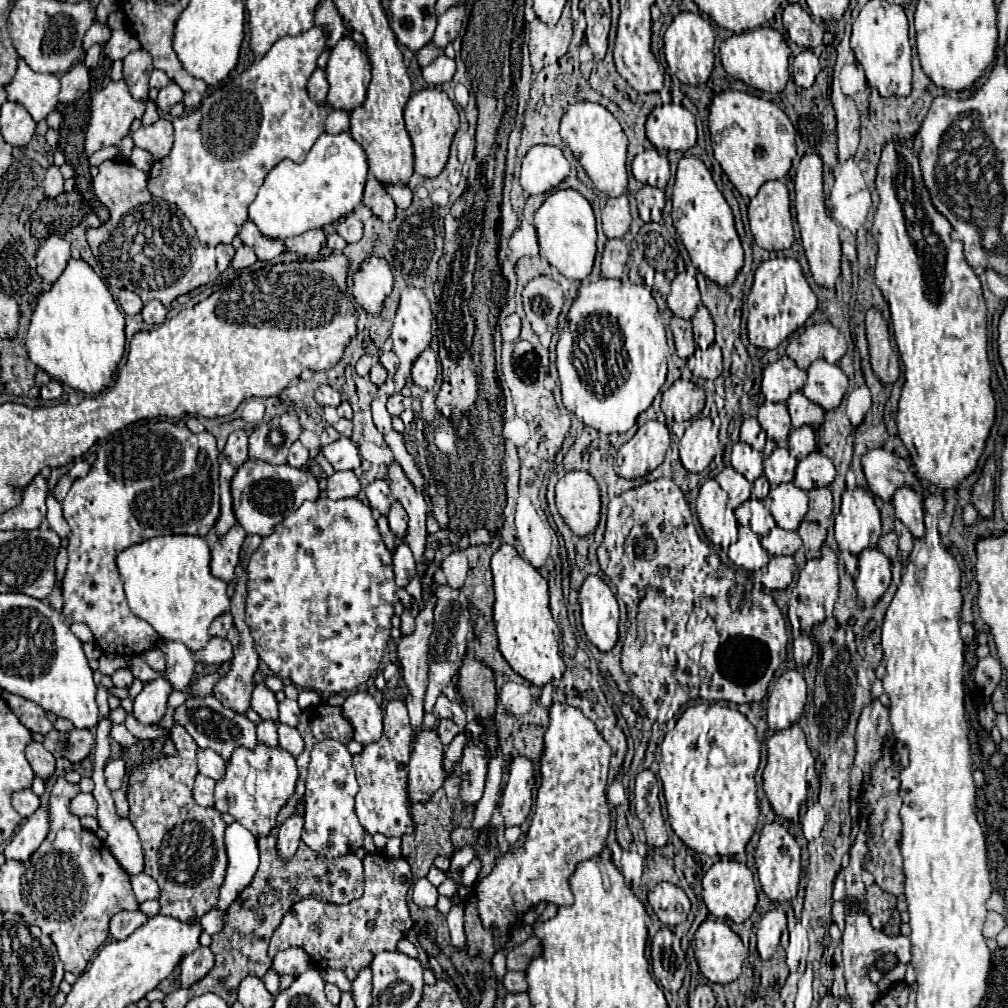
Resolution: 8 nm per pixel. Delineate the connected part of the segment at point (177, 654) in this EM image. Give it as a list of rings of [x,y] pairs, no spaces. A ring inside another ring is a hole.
[[[163,642],[163,652],[167,654],[167,678],[177,692],[187,692],[193,672],[195,672],[195,660],[193,652],[187,650],[187,646],[179,642]]]

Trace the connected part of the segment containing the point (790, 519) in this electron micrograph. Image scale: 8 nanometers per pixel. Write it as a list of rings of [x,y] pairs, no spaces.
[[[793,482],[771,488],[764,505],[769,509],[777,526],[783,530],[797,530],[799,522],[807,514],[807,492]]]

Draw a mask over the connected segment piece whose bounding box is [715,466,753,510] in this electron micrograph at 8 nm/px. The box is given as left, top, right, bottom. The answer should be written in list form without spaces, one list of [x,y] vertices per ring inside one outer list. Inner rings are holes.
[[[725,466],[717,478],[719,486],[729,494],[729,502],[727,502],[727,508],[729,510],[735,510],[741,502],[745,502],[749,496],[751,496],[751,488],[753,484],[747,482],[747,478],[743,474],[739,474],[737,470],[733,470],[731,466]]]

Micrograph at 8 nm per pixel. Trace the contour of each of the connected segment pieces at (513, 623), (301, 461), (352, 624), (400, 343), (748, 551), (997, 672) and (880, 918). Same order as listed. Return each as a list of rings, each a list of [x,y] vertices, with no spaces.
[[[503,544],[491,558],[491,572],[495,590],[493,622],[503,658],[533,686],[545,686],[553,680],[559,680],[565,672],[563,654],[559,648],[561,630],[549,610],[547,580],[509,544]]]
[[[297,440],[297,442],[291,446],[291,450],[289,450],[287,464],[293,466],[293,468],[303,468],[307,462],[309,462],[309,452],[307,452],[307,448]]]
[[[345,498],[345,500],[313,500],[303,502],[297,512],[287,516],[283,522],[279,522],[273,530],[273,534],[265,536],[261,546],[253,552],[249,564],[247,564],[247,610],[245,610],[245,622],[251,630],[251,636],[255,640],[255,650],[259,658],[287,684],[295,684],[297,688],[315,690],[319,694],[341,694],[351,692],[353,688],[365,684],[379,668],[379,662],[385,654],[387,642],[391,638],[391,618],[393,618],[393,602],[395,602],[395,580],[393,580],[393,568],[391,568],[391,552],[381,540],[381,534],[377,530],[377,522],[371,514],[371,508],[365,506],[357,498]]]
[[[413,286],[403,288],[397,316],[391,328],[391,340],[393,340],[393,352],[401,360],[397,372],[405,376],[405,382],[411,364],[431,342],[431,322],[433,322],[433,312],[429,308],[429,298],[425,296],[425,292]]]
[[[739,526],[739,538],[729,546],[729,560],[745,570],[759,570],[765,566],[769,562],[769,554],[761,546],[761,537],[751,532],[747,526]]]
[[[987,656],[983,660],[977,662],[977,668],[975,668],[975,684],[987,694],[991,696],[993,690],[997,688],[997,684],[1001,682],[1001,676],[1003,676],[1003,668],[1001,668],[1001,662],[993,656]]]
[[[871,884],[865,892],[865,904],[867,904],[867,914],[871,918],[873,928],[881,930],[889,922],[893,910],[895,910],[897,898],[893,894],[883,892],[877,884]]]

